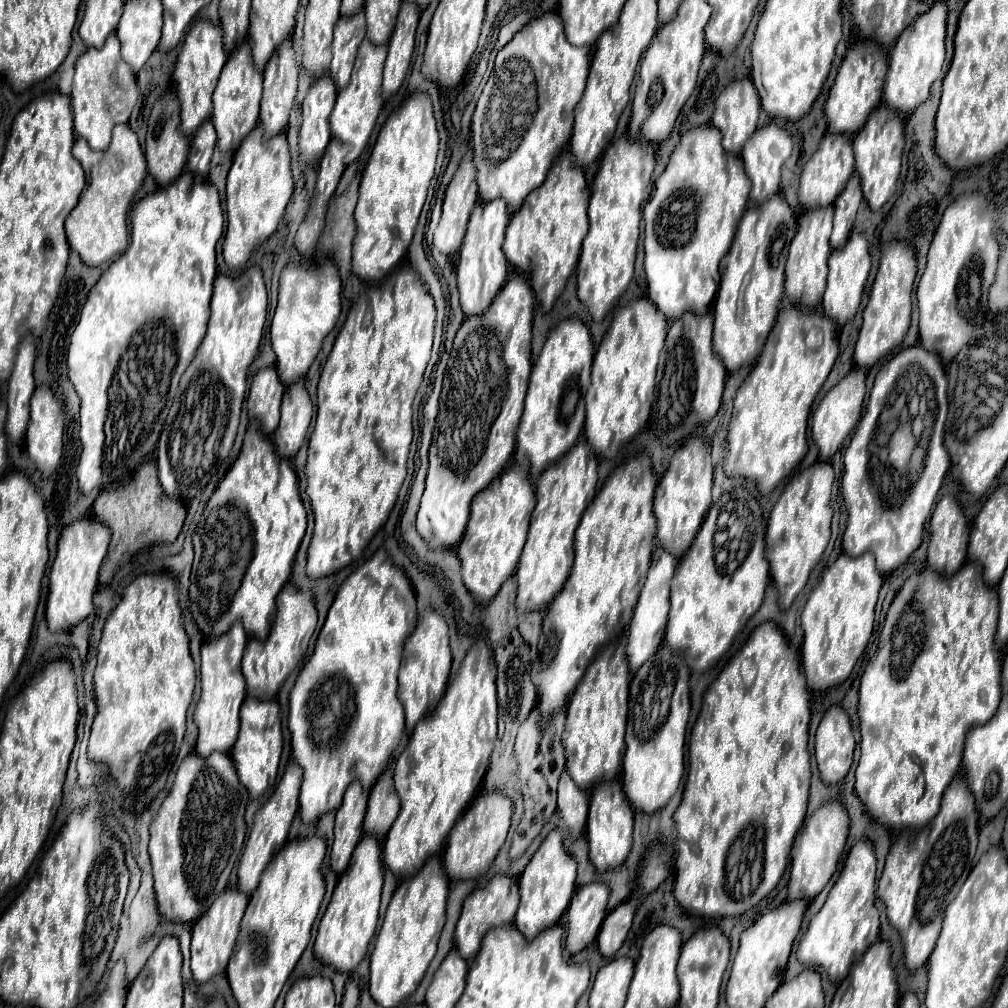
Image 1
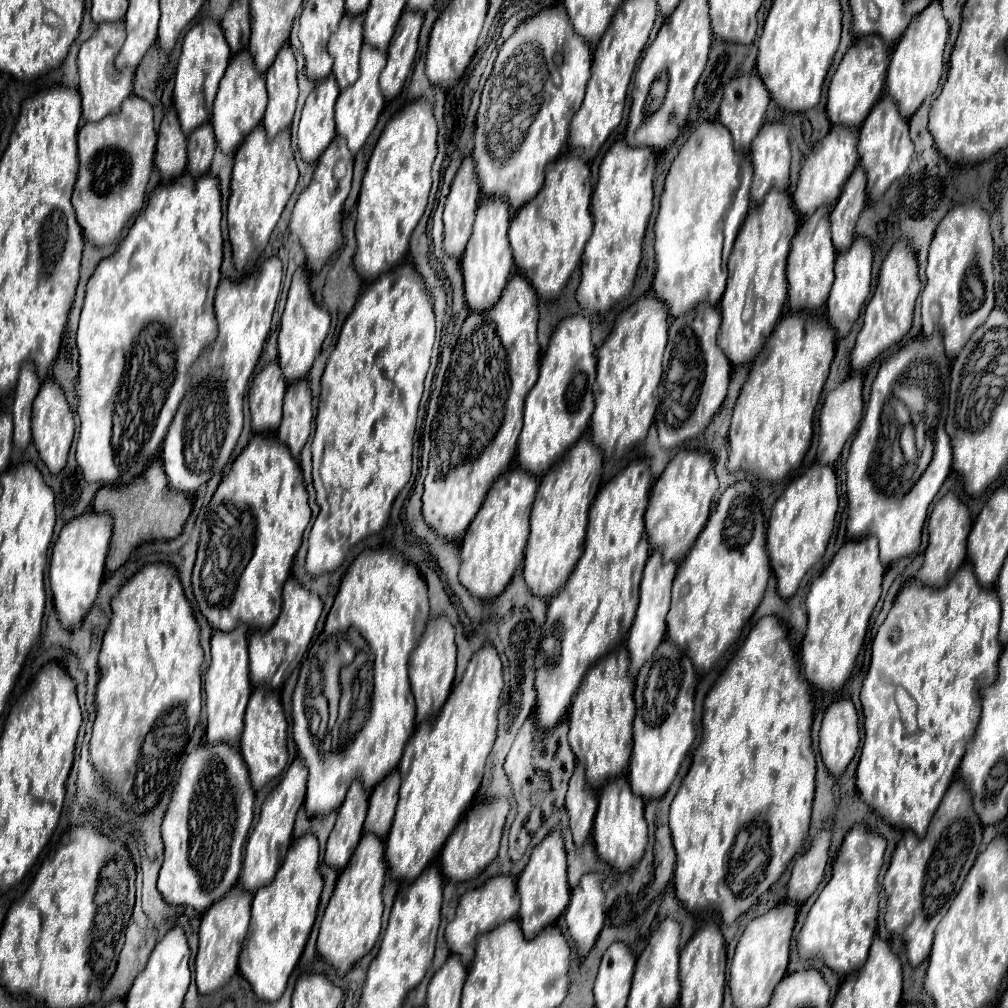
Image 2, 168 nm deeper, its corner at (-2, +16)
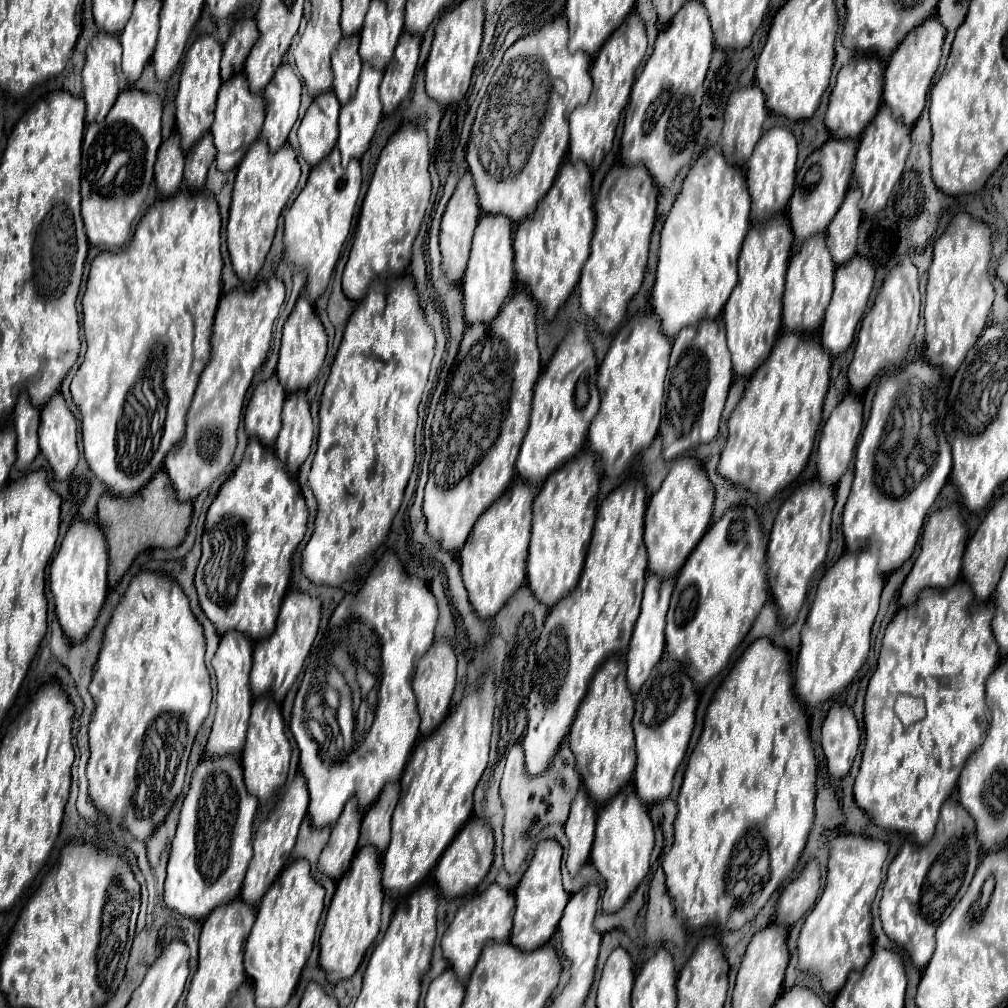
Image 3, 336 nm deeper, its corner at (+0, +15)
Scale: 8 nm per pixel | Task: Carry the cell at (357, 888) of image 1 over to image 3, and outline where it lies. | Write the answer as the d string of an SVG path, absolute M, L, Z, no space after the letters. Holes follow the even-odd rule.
M366 845L356 853L350 869L338 881L324 929L320 933L320 967L328 973L330 983L346 981L358 971L368 947L374 943L380 931L380 909L384 899L380 879L380 857L374 847Z

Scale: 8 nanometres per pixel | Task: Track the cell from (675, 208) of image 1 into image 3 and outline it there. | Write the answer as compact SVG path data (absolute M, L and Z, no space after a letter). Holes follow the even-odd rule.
M710 147L692 165L688 177L684 179L682 191L676 197L662 227L662 243L658 253L660 261L656 271L656 285L652 291L652 307L660 319L662 331L668 337L676 337L680 329L688 325L698 325L702 319L716 319L722 313L738 281L738 265L732 265L734 253L732 245L736 241L736 251L740 251L748 229L750 229L750 193L746 189L746 175L740 167L734 167L726 161L720 147Z

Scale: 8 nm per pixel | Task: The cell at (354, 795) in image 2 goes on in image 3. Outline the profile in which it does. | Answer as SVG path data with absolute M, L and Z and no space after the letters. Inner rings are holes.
M350 799L338 823L332 827L330 841L326 843L318 859L318 869L334 881L338 881L342 873L346 873L346 869L350 867L350 861L356 853L360 823L362 823L362 813L358 809L358 803L356 799Z

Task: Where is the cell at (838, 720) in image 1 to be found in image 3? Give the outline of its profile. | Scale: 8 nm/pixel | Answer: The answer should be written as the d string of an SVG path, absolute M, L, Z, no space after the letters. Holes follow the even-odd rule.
M834 703L822 725L822 749L834 779L848 775L860 747L858 721L850 707Z

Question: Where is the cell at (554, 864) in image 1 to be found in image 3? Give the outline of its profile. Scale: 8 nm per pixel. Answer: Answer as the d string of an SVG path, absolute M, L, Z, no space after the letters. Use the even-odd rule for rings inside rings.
M552 839L540 841L522 881L518 883L518 887L514 891L516 915L514 915L514 927L512 927L510 943L522 951L534 951L534 949L538 949L550 941L550 937L554 935L554 931L558 927L562 911L570 899L570 895L562 887L560 859L562 859L562 847L558 841L552 841Z

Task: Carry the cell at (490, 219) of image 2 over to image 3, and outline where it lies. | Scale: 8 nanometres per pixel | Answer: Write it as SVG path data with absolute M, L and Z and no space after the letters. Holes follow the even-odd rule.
M482 215L474 233L472 253L468 269L462 279L464 291L464 317L468 323L490 325L492 319L500 313L502 303L508 299L514 287L514 269L512 269L512 221L502 215Z

